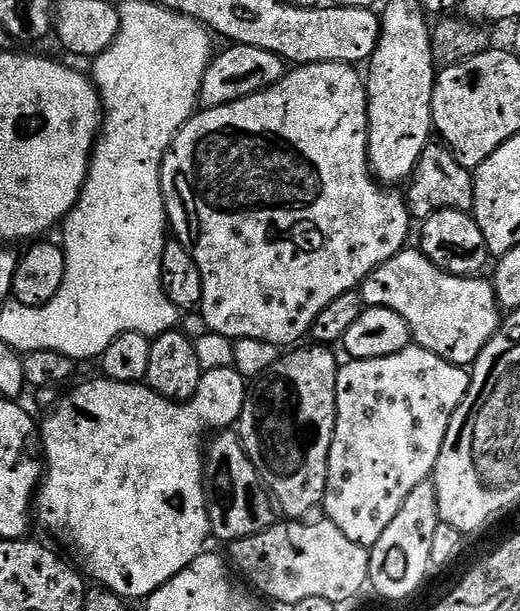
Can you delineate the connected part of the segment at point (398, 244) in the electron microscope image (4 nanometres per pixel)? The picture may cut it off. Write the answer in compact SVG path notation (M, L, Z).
M304 64L295 67L271 88L231 104L199 111L190 117L170 143L170 149L162 160L162 192L166 195L169 223L186 224L188 247L194 253L196 266L200 266L204 282L200 315L206 319L205 327L209 331L229 336L235 342L263 340L265 344L297 345L301 341L298 339L309 333L312 322L316 322L316 314L320 314L328 302L340 298L340 294L355 291L366 277L374 273L374 269L407 247L406 239L410 236L412 223L407 201L394 193L397 191L387 190L372 179L366 82L363 73L358 71L353 64Z

